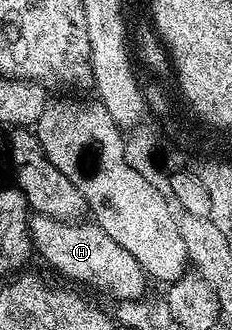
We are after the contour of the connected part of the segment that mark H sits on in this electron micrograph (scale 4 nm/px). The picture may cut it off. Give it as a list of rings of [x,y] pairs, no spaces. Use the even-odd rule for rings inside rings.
[[[34,213],[30,218],[30,244],[59,273],[82,285],[95,285],[108,296],[119,301],[137,301],[148,284],[145,271],[129,251],[124,251],[108,231],[93,223],[57,221],[48,215]]]

